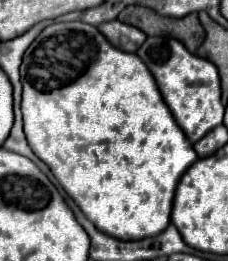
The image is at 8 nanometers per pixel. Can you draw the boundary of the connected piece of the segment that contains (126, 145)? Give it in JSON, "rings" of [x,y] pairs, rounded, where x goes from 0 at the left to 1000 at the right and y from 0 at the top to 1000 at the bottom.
{"rings":[[[298,80],[298,88],[228,88],[211,96],[149,165],[114,188],[96,249],[88,249],[88,295],[96,295],[96,441],[105,441],[105,510],[123,533],[123,556],[140,579],[219,640],[228,670],[254,686],[254,701],[281,716],[281,732],[325,762],[325,778],[360,801],[360,816],[439,877],[465,885],[465,900],[500,900],[518,916],[632,916],[658,900],[693,900],[693,885],[719,885],[746,854],[746,808],[754,808],[754,762],[763,724],[807,670],[807,655],[868,609],[842,548],[816,533],[807,502],[763,464],[746,418],[711,387],[711,364],[675,318],[675,295],[658,287],[649,257],[605,226],[596,203],[553,203],[500,172],[412,103],[368,80]]]}

